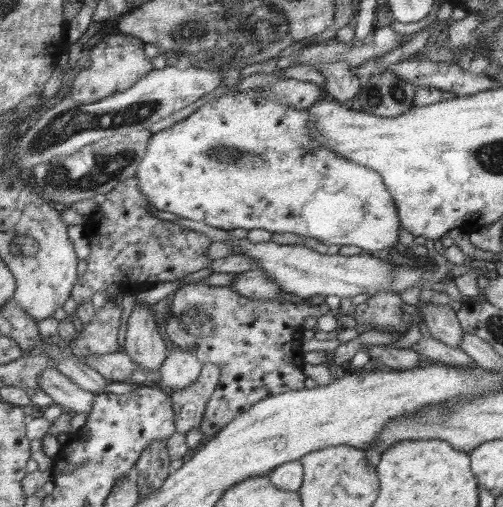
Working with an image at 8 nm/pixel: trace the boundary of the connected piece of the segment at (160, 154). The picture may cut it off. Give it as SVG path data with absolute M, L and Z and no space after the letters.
M247 88L247 90L230 89L227 94L201 106L182 121L153 134L134 177L138 180L142 194L146 196L149 204L157 210L176 214L183 219L201 221L213 228L222 228L227 231L235 228L243 228L243 230L248 231L254 228L263 228L263 230L272 233L291 232L302 238L314 238L326 245L338 244L341 247L345 244L353 244L369 252L395 246L399 238L401 220L391 193L384 186L382 176L370 168L354 163L352 160L318 145L310 135L312 128L308 123L308 118L307 109L296 109L281 104L279 101L266 99L257 93L255 88Z

